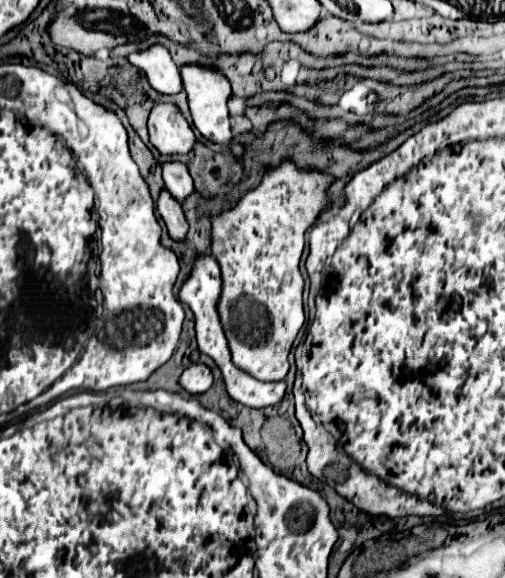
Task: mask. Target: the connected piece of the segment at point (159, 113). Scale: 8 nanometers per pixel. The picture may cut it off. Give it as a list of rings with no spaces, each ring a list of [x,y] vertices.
[[[156,104],[148,118],[150,142],[164,156],[190,154],[196,136],[174,104]]]

